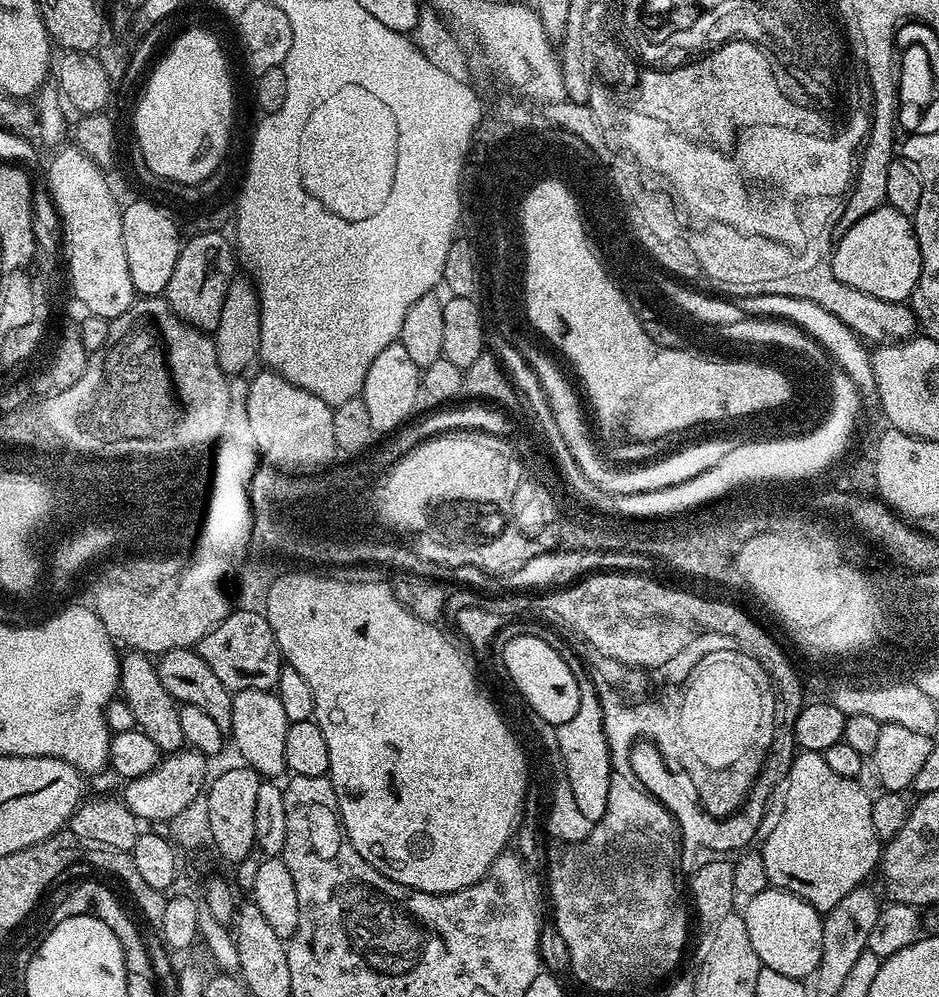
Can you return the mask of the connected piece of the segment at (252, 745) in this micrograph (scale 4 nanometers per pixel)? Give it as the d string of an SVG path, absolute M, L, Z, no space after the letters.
M242 690L232 697L232 731L230 740L236 743L240 756L247 767L259 772L261 777L276 778L285 771L286 730L288 719L278 702L275 691Z

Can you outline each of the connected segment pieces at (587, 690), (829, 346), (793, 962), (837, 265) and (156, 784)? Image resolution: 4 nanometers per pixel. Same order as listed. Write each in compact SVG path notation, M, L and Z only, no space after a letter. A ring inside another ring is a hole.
M569 644L564 648L566 666L574 670L574 678L578 678L578 714L570 718L570 722L555 725L558 746L561 750L561 762L564 773L570 782L570 790L574 792L574 802L578 802L578 810L582 810L585 818L602 818L606 814L606 794L610 794L610 778L614 771L614 756L609 752L606 734L603 732L602 706L599 702L598 685L588 677L582 661L576 657L577 649Z
M762 294L743 296L737 295L738 306L744 310L756 310L756 312L774 312L782 316L790 316L798 320L802 326L806 326L806 332L823 347L825 353L835 362L840 370L844 371L859 390L861 409L866 414L876 414L881 406L881 398L878 394L877 379L874 376L872 355L869 347L863 342L855 331L846 326L838 316L822 308L818 303L800 297L790 295Z
M771 886L762 890L762 894L747 897L745 904L748 905L742 909L742 915L746 922L746 934L750 934L754 954L758 954L761 965L802 981L815 977L816 967L822 958L824 921L821 913L802 898Z
M887 206L875 208L838 237L831 265L835 278L855 290L875 298L907 301L920 280L920 247L911 219Z
M181 750L165 755L150 774L146 774L137 780L127 781L128 788L122 793L124 805L134 813L141 822L153 820L174 819L176 814L186 810L190 802L194 802L202 796L209 779L209 761L204 753L195 750ZM205 779L205 780L204 780Z

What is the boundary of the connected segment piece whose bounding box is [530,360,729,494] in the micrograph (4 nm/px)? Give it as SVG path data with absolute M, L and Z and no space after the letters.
M532 360L530 365L534 374L538 374L538 382L550 402L550 408L554 410L554 420L558 422L558 430L562 433L560 440L566 442L566 446L570 446L570 454L574 454L574 462L578 462L578 470L582 470L582 474L586 474L588 483L594 485L598 490L610 494L642 494L650 490L662 490L666 486L686 482L687 477L692 476L692 473L700 474L702 470L708 470L719 462L722 450L729 447L728 443L708 438L708 440L698 441L697 444L688 444L685 448L680 448L677 452L672 452L669 456L654 461L653 464L641 463L639 466L615 468L610 461L600 457L600 452L596 449L595 442L592 441L592 432L588 429L587 422L584 421L585 405L578 392L578 397L576 397L571 382L564 377L566 376L565 369L541 360Z

